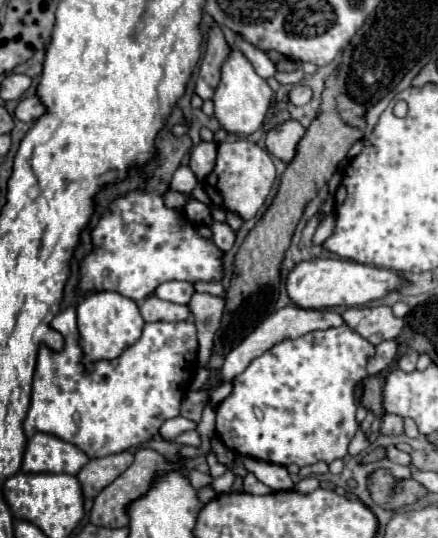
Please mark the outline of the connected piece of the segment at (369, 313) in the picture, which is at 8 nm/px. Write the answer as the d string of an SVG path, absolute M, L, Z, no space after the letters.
M384 305L346 309L342 313L342 319L352 331L356 331L360 337L366 337L372 345L378 345L380 341L390 337L398 337L404 327L404 321L394 317L392 309Z

